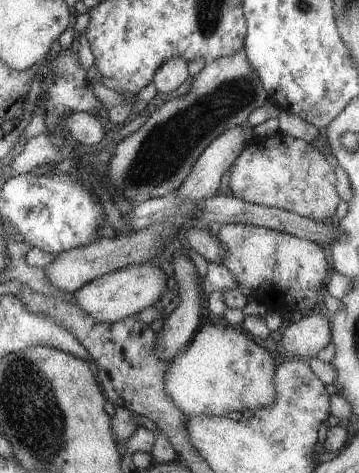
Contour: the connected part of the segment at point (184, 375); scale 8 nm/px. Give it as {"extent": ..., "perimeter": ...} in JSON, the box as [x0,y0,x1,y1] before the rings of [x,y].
{"extent":[164,324,276,418],"perimeter":[[[205,324],[192,334],[192,338],[187,342],[187,346],[182,354],[171,359],[170,368],[164,373],[164,387],[166,388],[166,393],[170,396],[170,399],[184,414],[185,418],[189,418],[191,415],[225,417],[229,412],[242,412],[245,408],[253,411],[264,409],[271,405],[275,398],[274,372],[276,371],[276,366],[273,362],[273,356],[274,354],[269,353],[267,350],[263,349],[263,347],[259,346],[257,341],[248,336],[241,328],[237,328],[236,326],[231,327],[229,324],[225,326]]]}

